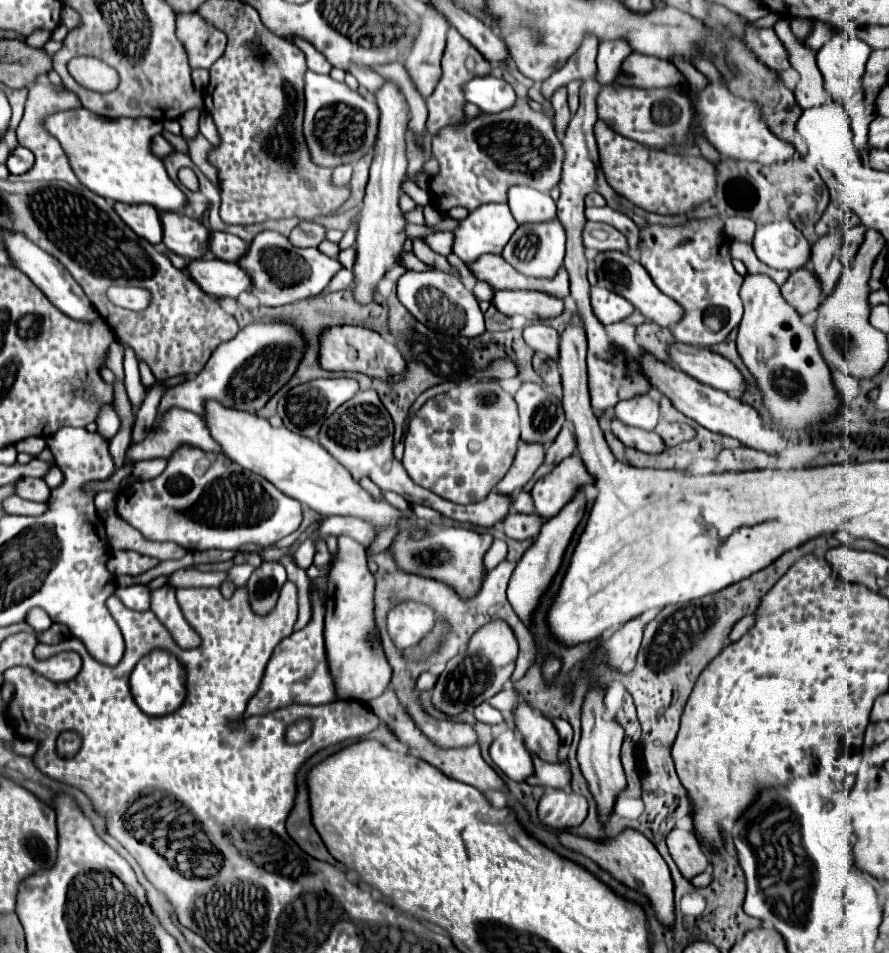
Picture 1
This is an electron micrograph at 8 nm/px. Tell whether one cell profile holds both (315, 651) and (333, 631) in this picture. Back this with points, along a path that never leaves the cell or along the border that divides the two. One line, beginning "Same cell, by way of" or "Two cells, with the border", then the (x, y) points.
Two cells, with the border (324, 603), (324, 607), (326, 608), (326, 612), (324, 615), (325, 648), (331, 672), (334, 675), (336, 685), (338, 685), (338, 699)

